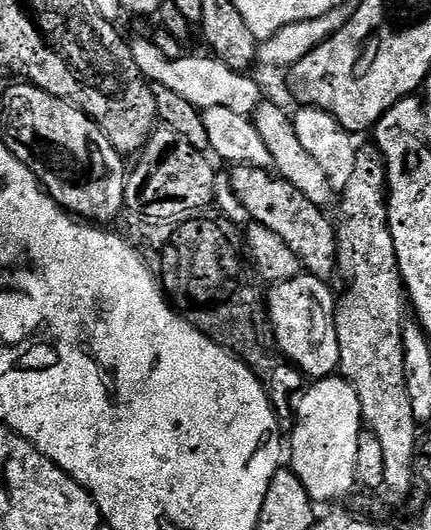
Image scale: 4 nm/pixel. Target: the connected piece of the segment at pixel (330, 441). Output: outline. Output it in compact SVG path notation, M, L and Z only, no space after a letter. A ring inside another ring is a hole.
M333 376L313 381L299 395L296 426L290 435L290 468L298 480L302 480L313 503L336 502L339 498L346 497L351 490L357 489L356 457L361 433L362 415L358 392L347 378Z

